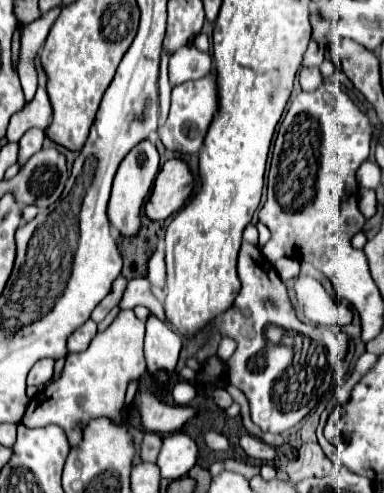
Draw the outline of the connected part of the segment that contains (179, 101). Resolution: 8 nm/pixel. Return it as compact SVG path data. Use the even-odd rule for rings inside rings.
M211 71L203 79L187 81L173 89L171 93L171 111L167 123L161 127L161 141L167 149L175 153L199 153L203 147L207 129L211 127L215 115L219 109L219 85L217 85L217 73Z

